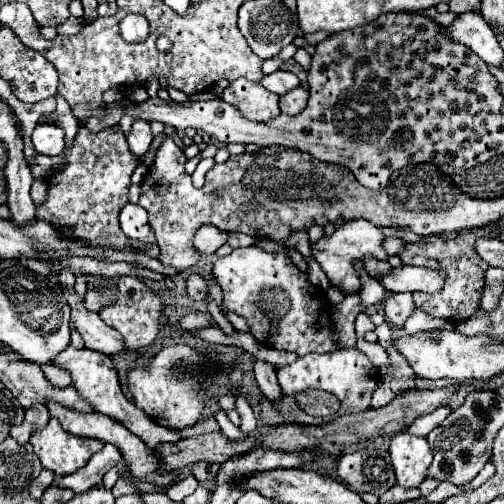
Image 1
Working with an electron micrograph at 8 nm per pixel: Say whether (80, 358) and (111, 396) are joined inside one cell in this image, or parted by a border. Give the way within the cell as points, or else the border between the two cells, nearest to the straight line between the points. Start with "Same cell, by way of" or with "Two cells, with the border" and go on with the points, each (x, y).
Same cell, by way of (102, 373)

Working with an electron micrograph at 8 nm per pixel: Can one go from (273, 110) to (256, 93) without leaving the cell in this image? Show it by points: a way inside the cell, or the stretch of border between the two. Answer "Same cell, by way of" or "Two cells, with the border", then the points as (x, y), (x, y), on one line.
Same cell, by way of (264, 104)

